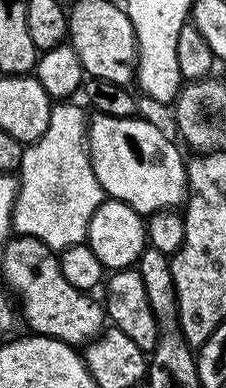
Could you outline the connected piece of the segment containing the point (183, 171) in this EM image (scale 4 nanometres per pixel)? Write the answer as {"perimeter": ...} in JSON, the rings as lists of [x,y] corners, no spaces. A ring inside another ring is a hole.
{"perimeter":[[[95,113],[87,125],[87,153],[104,196],[129,205],[144,217],[154,211],[178,208],[186,200],[187,165],[178,146],[153,123]]]}

